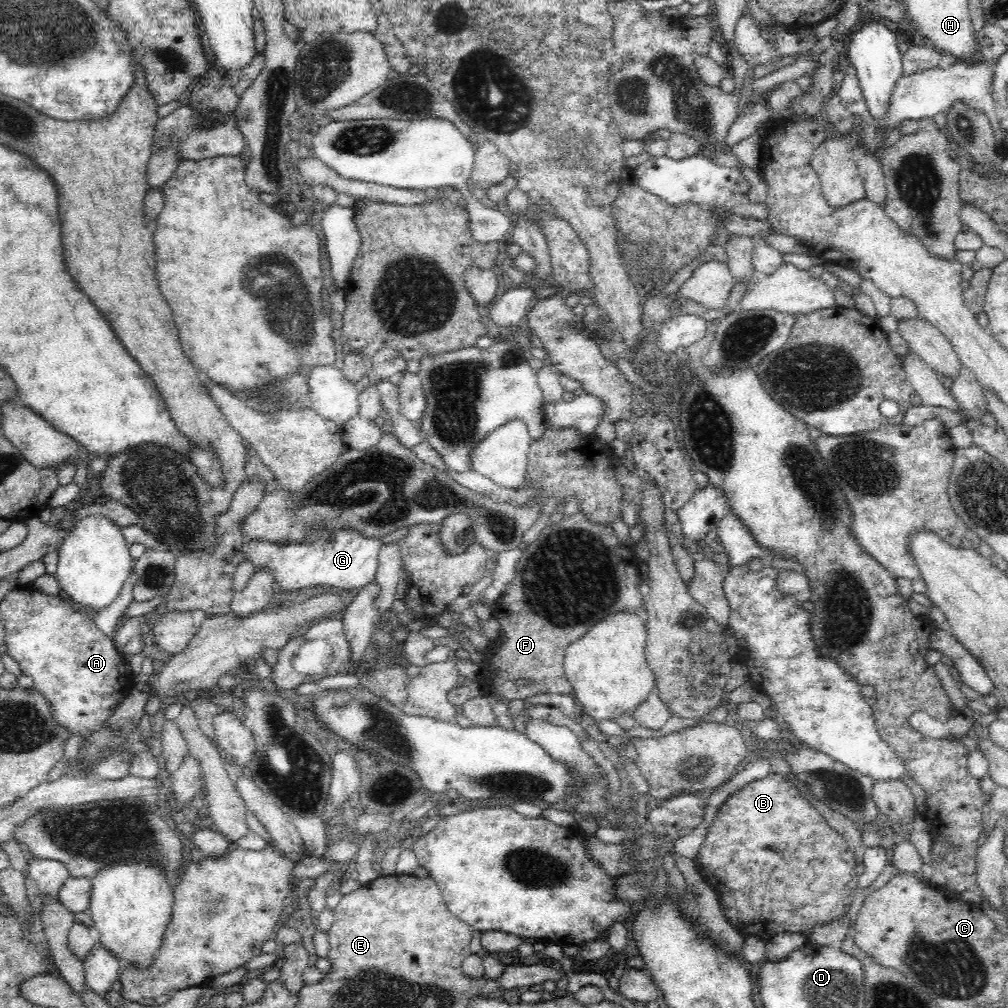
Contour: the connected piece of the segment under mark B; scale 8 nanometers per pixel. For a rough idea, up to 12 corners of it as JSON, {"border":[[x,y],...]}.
{"border":[[789,777],[718,809],[696,854],[767,943],[846,917],[861,865]]}

